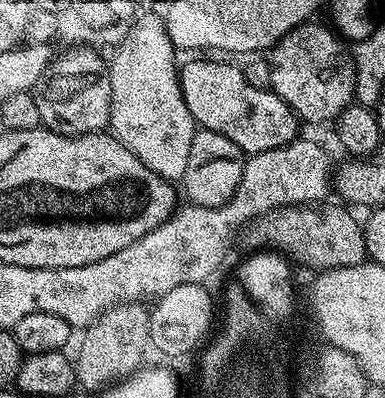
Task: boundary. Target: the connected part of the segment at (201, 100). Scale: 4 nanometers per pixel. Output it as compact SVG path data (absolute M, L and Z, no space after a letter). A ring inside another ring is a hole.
M189 60L180 65L179 79L183 102L191 110L194 125L231 138L242 152L275 150L298 139L299 121L291 106L269 88L251 86L240 67L221 60Z

